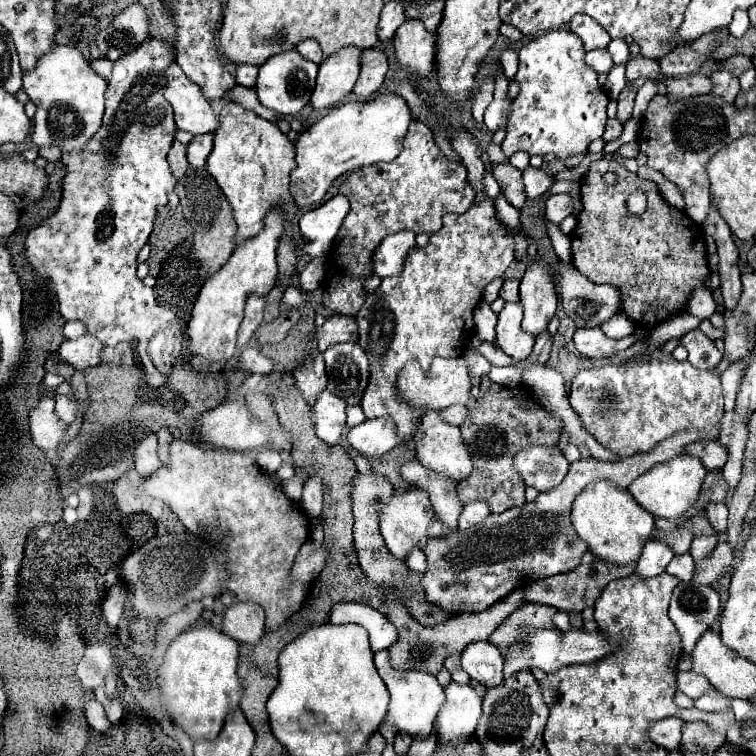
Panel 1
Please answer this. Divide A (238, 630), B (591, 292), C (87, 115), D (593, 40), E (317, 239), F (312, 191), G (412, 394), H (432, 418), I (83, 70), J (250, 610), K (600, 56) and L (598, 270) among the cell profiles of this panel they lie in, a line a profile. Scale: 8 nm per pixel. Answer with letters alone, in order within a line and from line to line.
A J
B
C I
D
E
F
G
H
K
L

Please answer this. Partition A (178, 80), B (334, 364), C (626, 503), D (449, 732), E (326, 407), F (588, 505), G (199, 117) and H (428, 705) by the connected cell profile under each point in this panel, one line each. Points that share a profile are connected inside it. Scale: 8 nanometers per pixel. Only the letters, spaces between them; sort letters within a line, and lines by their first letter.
A G
B
C F
D
E
H

